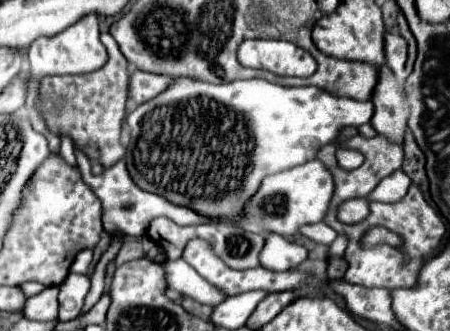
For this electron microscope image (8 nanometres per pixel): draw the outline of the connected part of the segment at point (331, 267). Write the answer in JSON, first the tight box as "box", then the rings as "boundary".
{"box":[327,257,348,279],"boundary":[[[343,257],[327,260],[327,277],[331,279],[342,278],[348,267]]]}

